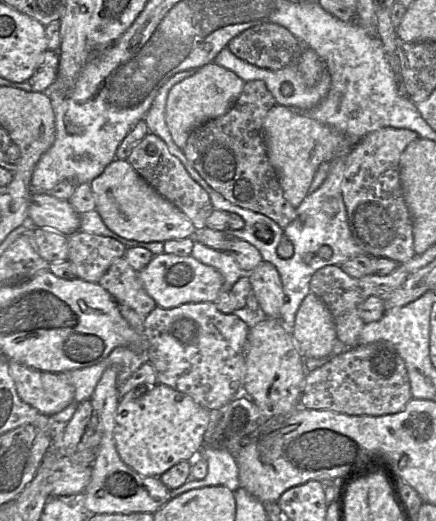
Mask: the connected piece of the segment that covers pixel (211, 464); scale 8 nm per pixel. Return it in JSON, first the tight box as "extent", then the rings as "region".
{"extent":[171,445,240,498],"region":[[[203,445],[199,451],[207,461],[208,472],[204,479],[189,479],[182,486],[171,490],[171,498],[175,498],[189,490],[207,486],[225,486],[232,492],[240,487],[238,465],[235,458],[226,450],[205,448]]]}

